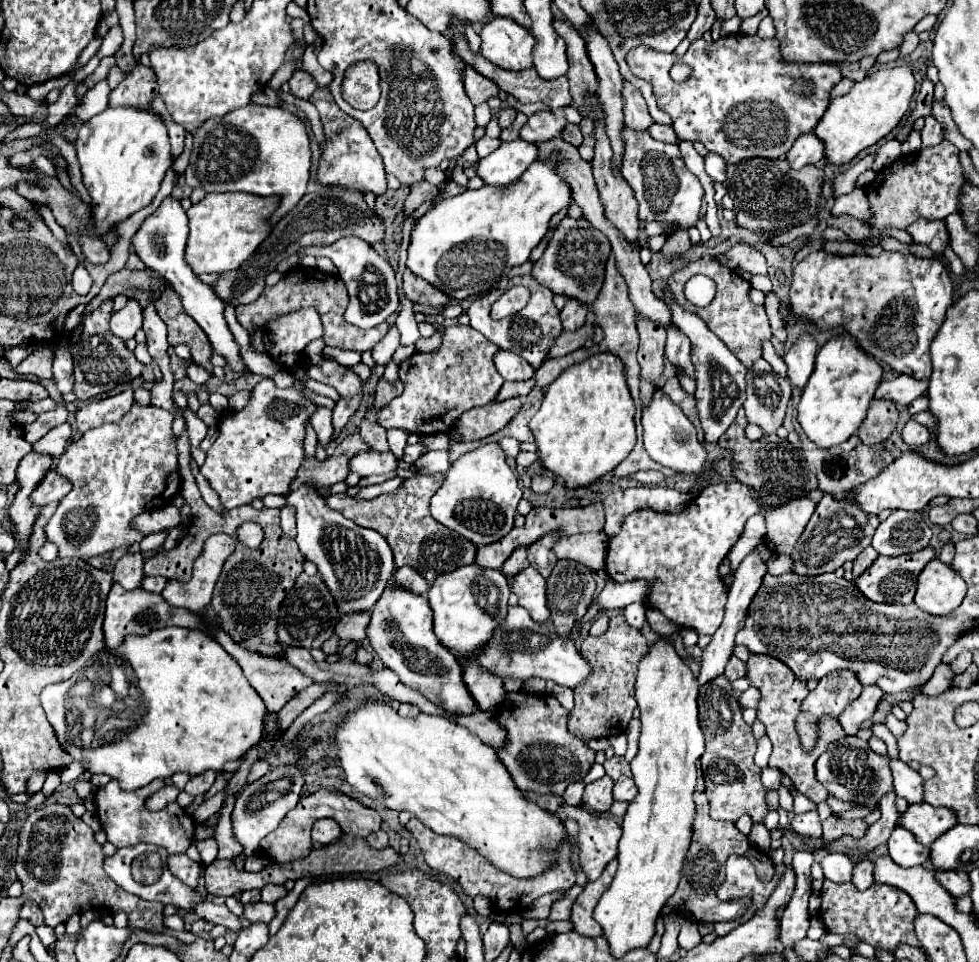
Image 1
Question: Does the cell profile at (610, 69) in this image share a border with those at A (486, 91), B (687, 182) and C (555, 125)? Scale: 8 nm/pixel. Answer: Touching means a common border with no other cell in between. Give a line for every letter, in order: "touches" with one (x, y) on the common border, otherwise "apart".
A: apart
B: touches (624, 149)
C: apart

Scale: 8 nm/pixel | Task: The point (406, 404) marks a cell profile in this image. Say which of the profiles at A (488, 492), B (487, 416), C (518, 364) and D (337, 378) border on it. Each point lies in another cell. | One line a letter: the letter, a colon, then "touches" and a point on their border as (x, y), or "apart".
A: apart
B: touches (469, 409)
C: touches (496, 366)
D: apart

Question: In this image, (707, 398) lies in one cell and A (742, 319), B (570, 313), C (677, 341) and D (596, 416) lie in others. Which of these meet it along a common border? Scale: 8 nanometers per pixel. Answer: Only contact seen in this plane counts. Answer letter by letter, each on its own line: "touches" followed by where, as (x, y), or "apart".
A: touches (707, 326)
B: apart
C: touches (690, 350)
D: apart

